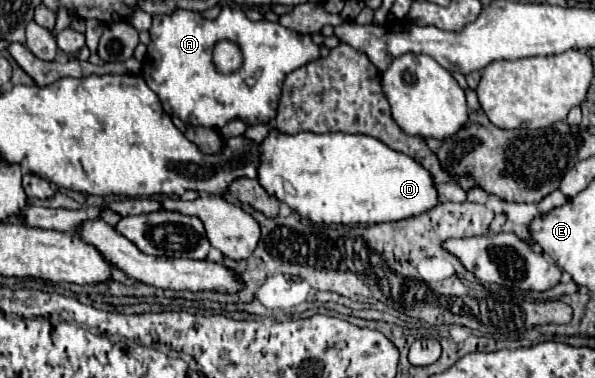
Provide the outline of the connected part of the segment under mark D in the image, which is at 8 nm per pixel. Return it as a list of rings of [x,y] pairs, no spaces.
[[[276,129],[262,141],[260,145],[262,161],[258,181],[262,187],[284,201],[290,209],[298,211],[302,217],[314,223],[362,223],[376,225],[398,221],[406,217],[422,215],[436,205],[440,205],[440,193],[430,171],[418,163],[414,157],[390,149],[380,139],[370,135],[346,135],[346,133],[300,133],[300,135],[284,135]]]

